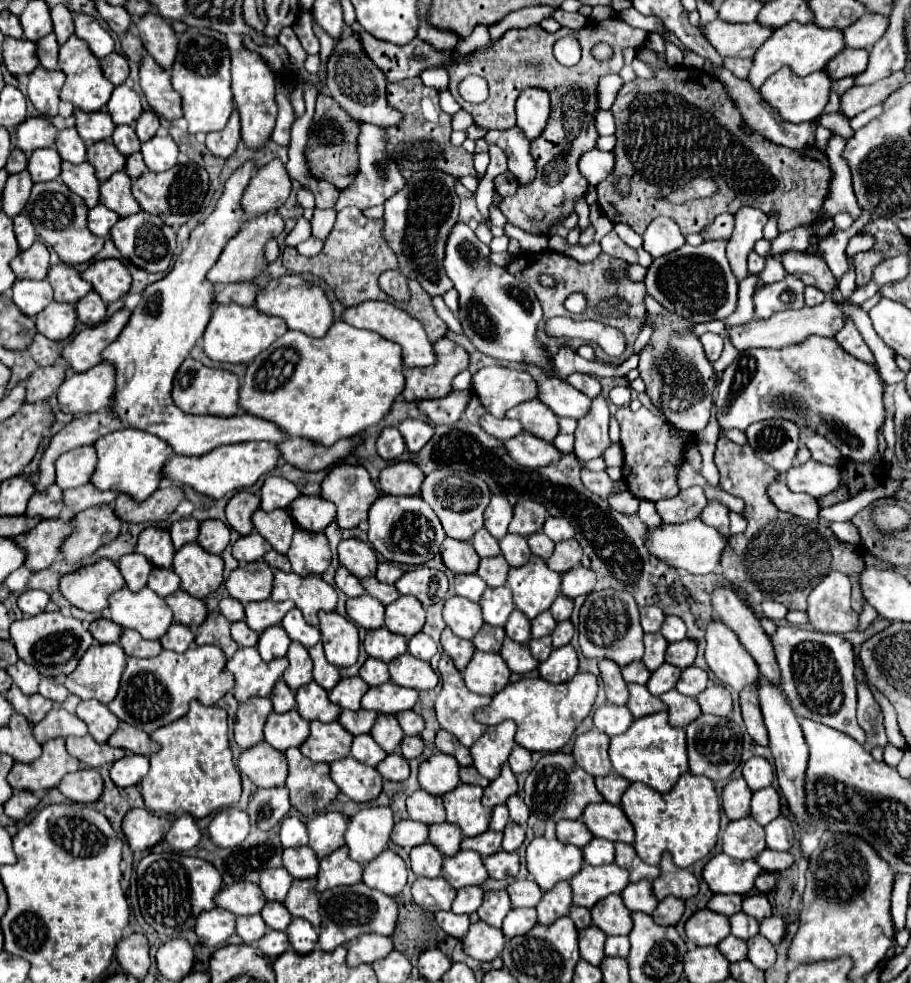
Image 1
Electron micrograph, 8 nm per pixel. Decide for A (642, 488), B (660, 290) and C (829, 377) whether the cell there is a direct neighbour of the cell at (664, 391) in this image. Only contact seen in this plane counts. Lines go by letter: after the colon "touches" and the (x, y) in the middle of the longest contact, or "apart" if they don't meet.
A: touches (665, 418)
B: touches (681, 316)
C: touches (713, 399)

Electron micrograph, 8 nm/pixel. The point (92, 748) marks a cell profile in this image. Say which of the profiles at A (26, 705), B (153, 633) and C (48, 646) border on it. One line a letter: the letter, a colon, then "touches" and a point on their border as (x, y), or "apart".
A: apart
B: apart
C: apart

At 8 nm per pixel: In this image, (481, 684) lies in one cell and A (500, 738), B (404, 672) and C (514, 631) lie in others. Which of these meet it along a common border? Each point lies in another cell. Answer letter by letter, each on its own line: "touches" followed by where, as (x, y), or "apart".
A: apart
B: apart
C: apart

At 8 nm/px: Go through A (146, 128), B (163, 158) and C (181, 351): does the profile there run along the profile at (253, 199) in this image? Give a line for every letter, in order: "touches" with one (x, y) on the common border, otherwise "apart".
A: apart
B: apart
C: touches (244, 192)

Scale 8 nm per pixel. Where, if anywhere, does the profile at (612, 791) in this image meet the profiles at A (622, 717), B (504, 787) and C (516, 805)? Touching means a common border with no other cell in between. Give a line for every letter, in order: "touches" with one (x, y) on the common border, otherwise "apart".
A: apart
B: apart
C: apart

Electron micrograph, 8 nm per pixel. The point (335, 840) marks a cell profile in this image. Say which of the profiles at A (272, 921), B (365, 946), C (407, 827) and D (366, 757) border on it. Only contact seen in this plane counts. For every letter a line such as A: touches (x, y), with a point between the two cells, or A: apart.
A: apart
B: apart
C: apart
D: apart

